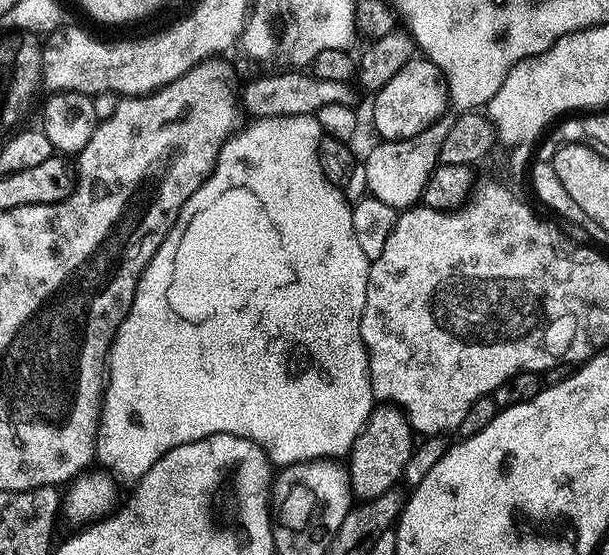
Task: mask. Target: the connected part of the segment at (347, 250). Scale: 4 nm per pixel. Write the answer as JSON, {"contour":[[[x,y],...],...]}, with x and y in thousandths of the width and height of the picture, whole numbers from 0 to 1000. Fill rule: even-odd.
{"contour":[[[511,205],[425,213],[411,222],[369,256],[350,315],[319,346],[307,368],[300,368],[281,418],[232,492],[215,555],[186,609],[156,825],[161,834],[186,832],[184,845],[194,856],[238,854],[248,836],[281,814],[281,807],[325,796],[348,782],[378,782],[412,793],[435,813],[443,834],[455,843],[516,825],[560,829],[578,811],[612,741],[616,719],[606,683],[606,634],[593,611],[593,571],[603,541],[609,468],[596,461],[596,447],[589,447],[589,432],[583,432],[583,409],[576,405],[580,375],[575,359],[567,359],[568,344],[547,332],[525,299],[529,231]]]}

